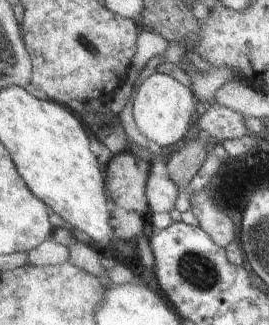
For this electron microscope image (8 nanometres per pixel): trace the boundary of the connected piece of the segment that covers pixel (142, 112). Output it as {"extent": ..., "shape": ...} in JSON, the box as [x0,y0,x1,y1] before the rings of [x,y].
{"extent":[133,70,199,148],"shape":[[[164,70],[146,74],[137,89],[133,105],[133,115],[140,132],[161,146],[169,148],[185,139],[191,126],[198,121],[199,102],[194,89],[169,75]]]}

